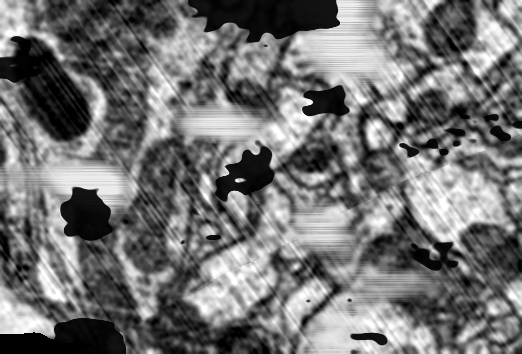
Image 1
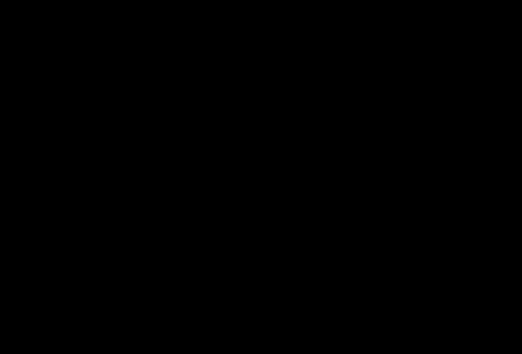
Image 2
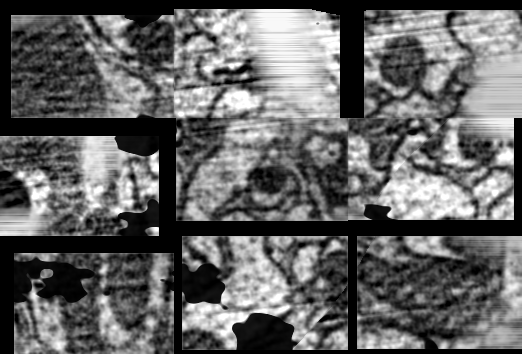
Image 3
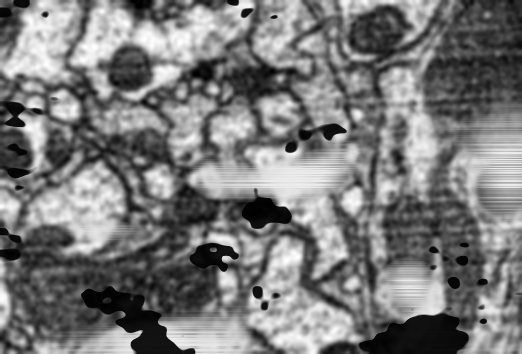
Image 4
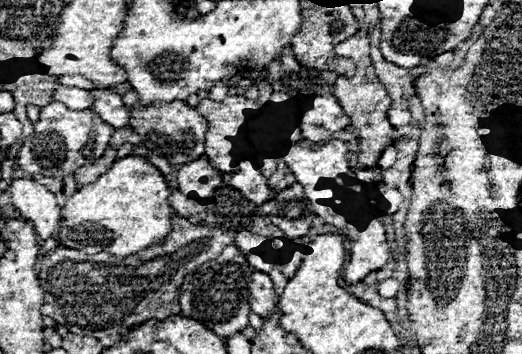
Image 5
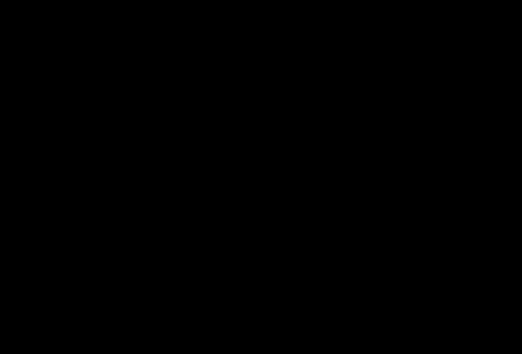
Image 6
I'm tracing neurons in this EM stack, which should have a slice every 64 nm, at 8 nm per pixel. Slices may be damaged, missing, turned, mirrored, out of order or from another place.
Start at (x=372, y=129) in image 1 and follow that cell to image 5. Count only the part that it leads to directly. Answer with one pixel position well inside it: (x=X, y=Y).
(x=254, y=186)

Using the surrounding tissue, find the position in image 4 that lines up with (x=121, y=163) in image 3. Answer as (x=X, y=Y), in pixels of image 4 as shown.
(x=382, y=153)

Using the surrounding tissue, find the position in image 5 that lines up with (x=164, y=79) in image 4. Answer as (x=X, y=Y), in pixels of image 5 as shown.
(x=201, y=79)

